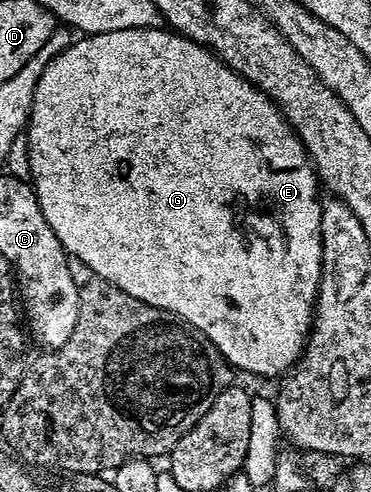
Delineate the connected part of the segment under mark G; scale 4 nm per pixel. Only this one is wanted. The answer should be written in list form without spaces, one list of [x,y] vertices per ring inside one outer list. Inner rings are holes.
[[[150,27],[84,35],[45,66],[36,84],[31,111],[26,117],[26,120],[28,119],[27,164],[31,167],[30,183],[34,187],[40,208],[49,226],[53,228],[63,244],[64,251],[72,257],[75,255],[82,267],[98,270],[101,281],[109,282],[108,285],[120,288],[125,294],[163,304],[161,310],[171,310],[173,314],[181,314],[181,318],[187,318],[192,326],[203,331],[219,348],[223,359],[236,369],[244,368],[245,371],[256,372],[259,376],[277,375],[278,377],[286,373],[302,353],[309,329],[313,324],[313,313],[308,310],[307,304],[303,304],[303,300],[299,300],[299,304],[295,304],[295,300],[287,304],[287,296],[283,296],[283,292],[287,292],[287,288],[283,288],[287,280],[279,280],[279,268],[283,268],[281,245],[271,234],[269,220],[247,213],[240,206],[239,198],[253,194],[251,180],[259,180],[259,172],[267,156],[276,154],[308,156],[307,151],[303,148],[223,148],[225,143],[223,136],[229,134],[223,125],[225,118],[221,106],[223,99],[220,98],[216,87],[239,85],[239,75],[227,67],[210,47],[197,43],[190,36],[168,30],[166,27],[163,27],[164,29]],[[275,288],[279,288],[279,296],[283,296],[283,300],[275,300],[275,296],[267,296],[267,292],[275,292]]]

